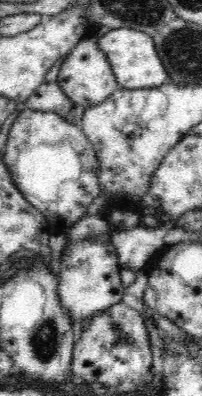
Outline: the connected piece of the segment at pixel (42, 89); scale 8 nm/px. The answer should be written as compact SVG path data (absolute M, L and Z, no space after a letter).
M45 81L28 97L25 108L36 111L55 112L70 124L80 126L85 108L76 105L57 84L57 81Z

